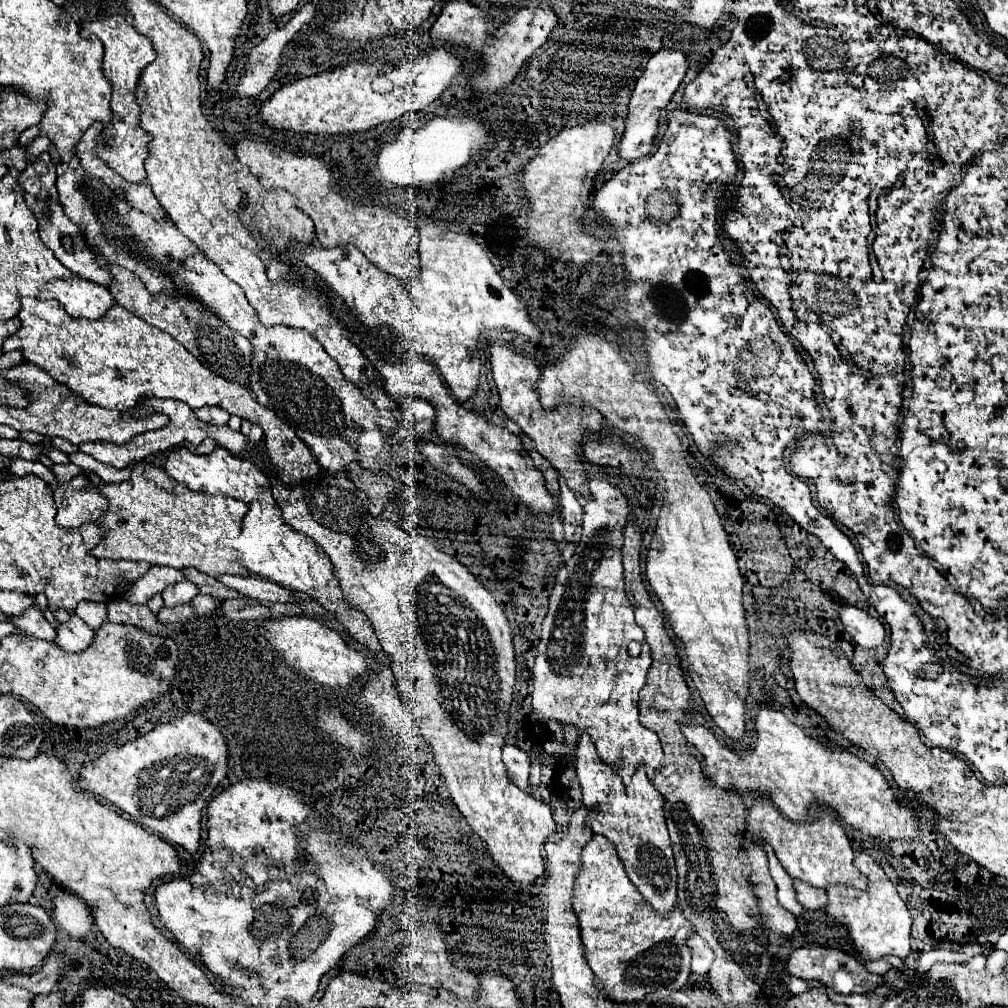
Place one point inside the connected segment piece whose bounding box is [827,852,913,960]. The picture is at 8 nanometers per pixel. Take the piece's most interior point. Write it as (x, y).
(879, 923)

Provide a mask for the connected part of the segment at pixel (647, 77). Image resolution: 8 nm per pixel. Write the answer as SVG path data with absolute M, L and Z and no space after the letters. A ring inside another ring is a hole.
M679 46L659 50L649 58L645 72L641 74L641 78L637 80L637 84L631 92L627 126L625 126L623 140L619 144L619 154L625 160L637 160L637 158L643 158L651 152L651 146L653 146L655 136L657 136L661 114L663 114L665 106L671 102L671 98L673 98L675 90L679 88L681 80L685 78L687 70L689 70L689 60L687 60L687 54L683 52L683 48L679 48Z

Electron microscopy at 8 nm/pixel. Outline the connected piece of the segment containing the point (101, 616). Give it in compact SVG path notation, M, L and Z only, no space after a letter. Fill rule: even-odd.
M81 602L75 608L75 614L85 620L91 628L99 628L107 620L107 604L95 604L95 602Z

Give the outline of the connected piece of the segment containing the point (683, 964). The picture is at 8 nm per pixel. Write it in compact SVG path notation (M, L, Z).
M593 836L593 840L583 848L583 870L579 872L579 878L575 882L573 890L573 908L579 918L583 944L585 944L585 956L595 972L595 980L599 988L607 992L609 998L617 1002L633 1002L643 998L649 992L655 992L659 986L669 990L681 990L691 976L691 948L687 946L687 938L695 934L693 924L683 916L681 908L675 906L667 912L667 916L661 916L643 896L641 892L631 886L631 880L627 878L627 872L623 870L623 864L617 858L617 850L613 842L609 842L603 836Z

